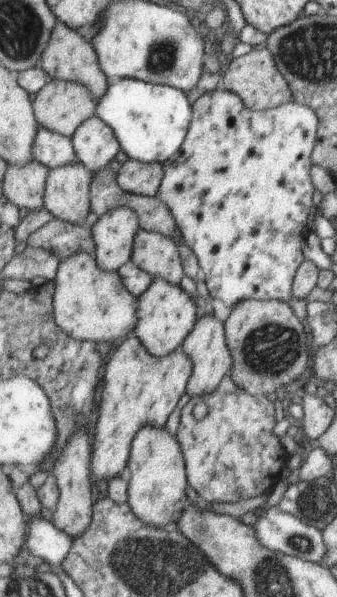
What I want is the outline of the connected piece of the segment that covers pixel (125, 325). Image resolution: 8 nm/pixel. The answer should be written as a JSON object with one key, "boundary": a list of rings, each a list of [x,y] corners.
{"boundary":[[[82,252],[62,261],[55,281],[55,319],[71,336],[105,343],[123,340],[131,332],[136,332],[140,300],[129,290],[120,271],[101,268],[97,255]]]}

